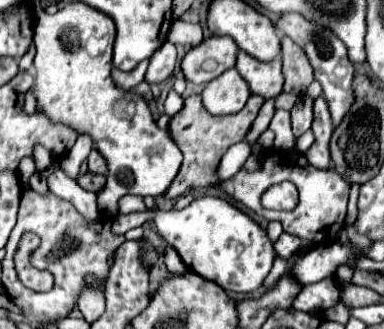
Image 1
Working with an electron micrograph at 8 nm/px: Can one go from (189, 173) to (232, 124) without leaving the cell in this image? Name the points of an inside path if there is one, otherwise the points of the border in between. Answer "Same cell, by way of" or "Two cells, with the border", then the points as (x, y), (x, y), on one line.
Same cell, by way of (192, 173)

